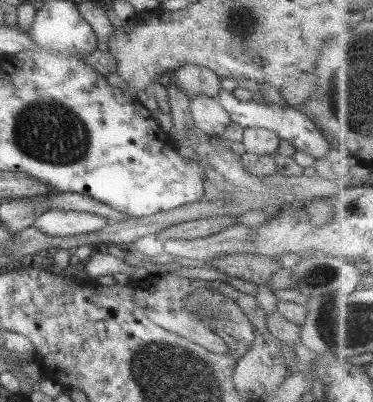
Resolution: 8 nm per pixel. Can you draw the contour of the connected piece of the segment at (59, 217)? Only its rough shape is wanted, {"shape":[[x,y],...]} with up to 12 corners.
{"shape":[[50,209],[32,226],[47,236],[100,231],[106,216]]}

